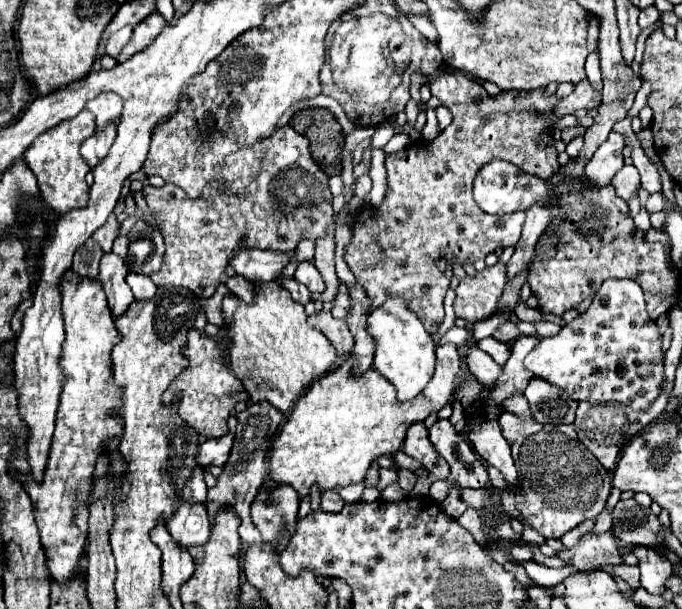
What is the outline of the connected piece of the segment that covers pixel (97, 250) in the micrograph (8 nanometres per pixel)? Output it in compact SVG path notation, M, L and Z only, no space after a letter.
M87 239L83 245L77 247L71 269L73 269L77 275L81 275L81 277L87 277L87 275L89 275L91 279L97 279L101 255L103 255L101 247L99 247L93 239Z

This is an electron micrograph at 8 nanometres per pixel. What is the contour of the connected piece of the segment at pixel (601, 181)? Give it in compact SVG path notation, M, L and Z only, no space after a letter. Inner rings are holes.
M609 133L607 141L593 153L589 163L585 165L585 173L581 177L583 183L591 187L609 185L613 175L625 165L623 163L623 135Z

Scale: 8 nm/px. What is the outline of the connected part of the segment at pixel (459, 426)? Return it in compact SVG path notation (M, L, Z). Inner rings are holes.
M453 403L453 415L451 415L449 421L451 421L451 425L455 427L457 433L463 431L463 427L465 427L465 417L463 417L463 411L461 411L459 403Z

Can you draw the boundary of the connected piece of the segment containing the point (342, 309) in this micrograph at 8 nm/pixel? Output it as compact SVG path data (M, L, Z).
M341 283L335 301L333 301L333 309L331 309L333 317L337 317L337 319L345 319L345 315L347 315L347 311L349 311L350 304L351 300L348 290L346 286Z

